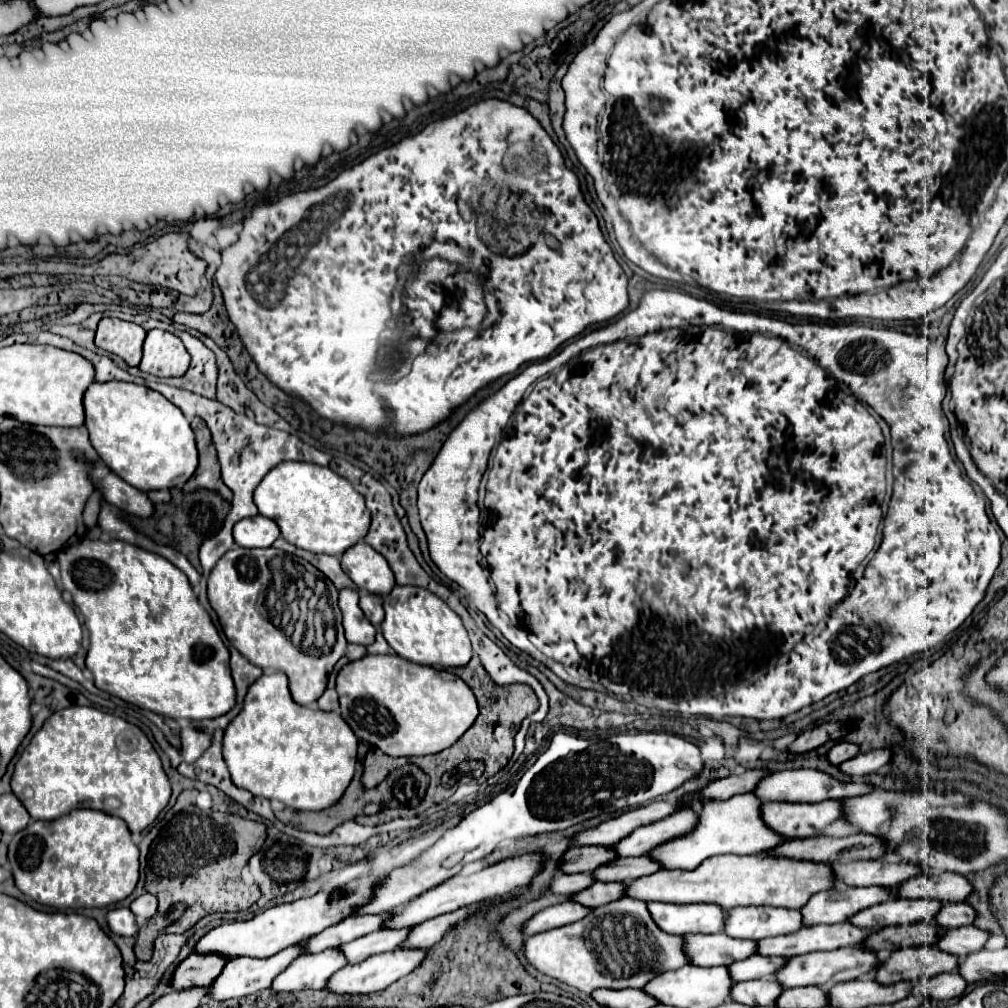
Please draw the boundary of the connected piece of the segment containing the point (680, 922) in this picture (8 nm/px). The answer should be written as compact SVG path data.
M648 902L648 912L656 926L668 934L714 934L722 932L724 910L714 904L666 904Z

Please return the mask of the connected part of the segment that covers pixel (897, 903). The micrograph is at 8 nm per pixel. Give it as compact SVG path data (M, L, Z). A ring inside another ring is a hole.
M922 898L922 900L888 900L866 910L856 912L848 918L850 924L862 930L878 930L886 926L904 926L918 920L932 922L942 902Z

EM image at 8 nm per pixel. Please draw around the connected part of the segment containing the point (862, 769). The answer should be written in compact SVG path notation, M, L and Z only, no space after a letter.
M874 750L874 752L854 756L844 764L840 764L838 768L842 774L848 774L848 776L864 776L864 774L876 772L888 762L890 762L890 750Z

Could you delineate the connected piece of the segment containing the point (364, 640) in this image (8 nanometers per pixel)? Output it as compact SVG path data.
M342 588L338 596L338 606L342 610L342 626L344 626L344 636L352 644L362 644L370 646L374 644L376 628L370 624L370 620L364 616L364 612L358 606L360 594L352 588Z

